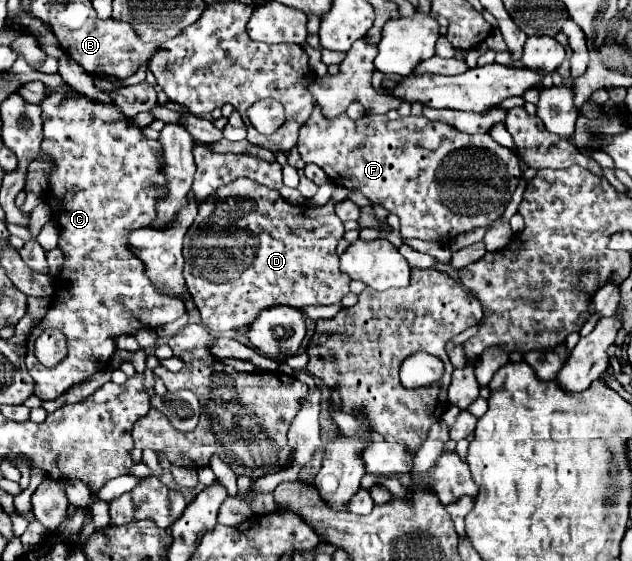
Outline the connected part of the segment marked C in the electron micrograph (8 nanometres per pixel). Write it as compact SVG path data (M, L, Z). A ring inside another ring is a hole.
M67 84L57 90L45 88L45 98L41 100L39 108L43 118L41 150L53 158L45 202L51 208L51 218L59 226L59 248L65 254L69 272L65 272L65 268L59 272L57 280L63 284L55 286L57 298L53 298L45 318L31 330L31 336L27 338L27 370L35 382L35 396L41 400L55 400L71 386L85 382L107 366L115 352L117 336L135 336L143 328L165 326L185 314L185 304L179 296L157 290L145 274L145 264L131 252L129 242L121 240L137 228L149 228L155 220L155 184L163 186L163 174L159 174L159 140L145 140L137 128L129 126L129 118L115 104L103 104L87 98ZM47 328L59 328L67 336L69 348L65 360L53 368L39 364L33 354L35 340Z

